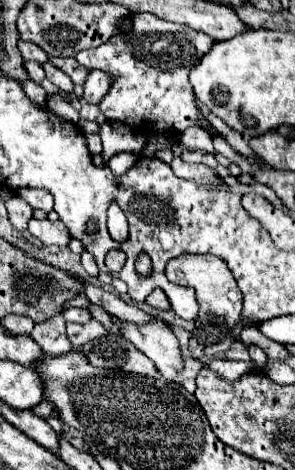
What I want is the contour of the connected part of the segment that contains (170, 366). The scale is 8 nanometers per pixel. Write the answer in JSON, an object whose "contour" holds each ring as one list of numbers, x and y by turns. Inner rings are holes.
{"contour":[[153,321,149,325,123,323,121,333,155,363,165,381,175,381,175,377,183,371,183,353,179,341,165,323,161,321]]}

